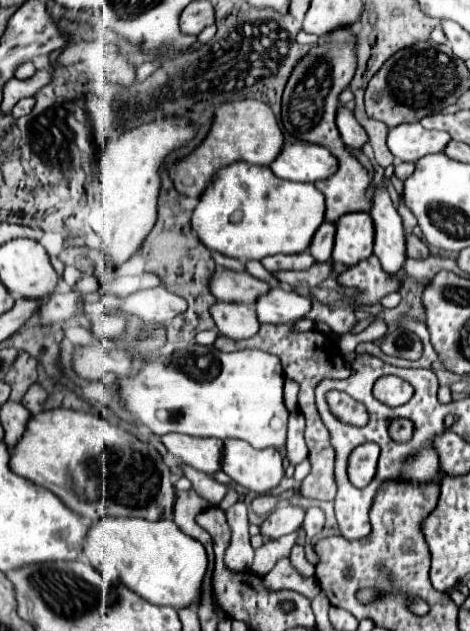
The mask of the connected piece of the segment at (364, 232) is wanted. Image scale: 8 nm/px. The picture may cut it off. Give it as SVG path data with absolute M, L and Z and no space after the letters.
M367 212L343 214L335 222L333 260L345 266L359 264L373 254L373 222Z

